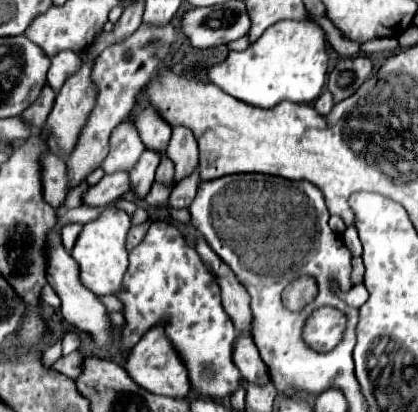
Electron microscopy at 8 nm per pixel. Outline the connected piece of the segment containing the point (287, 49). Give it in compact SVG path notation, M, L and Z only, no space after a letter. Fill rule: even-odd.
M278 21L246 51L230 51L226 61L208 69L208 79L224 93L256 107L270 109L282 101L312 103L318 99L328 71L328 45L314 21Z

